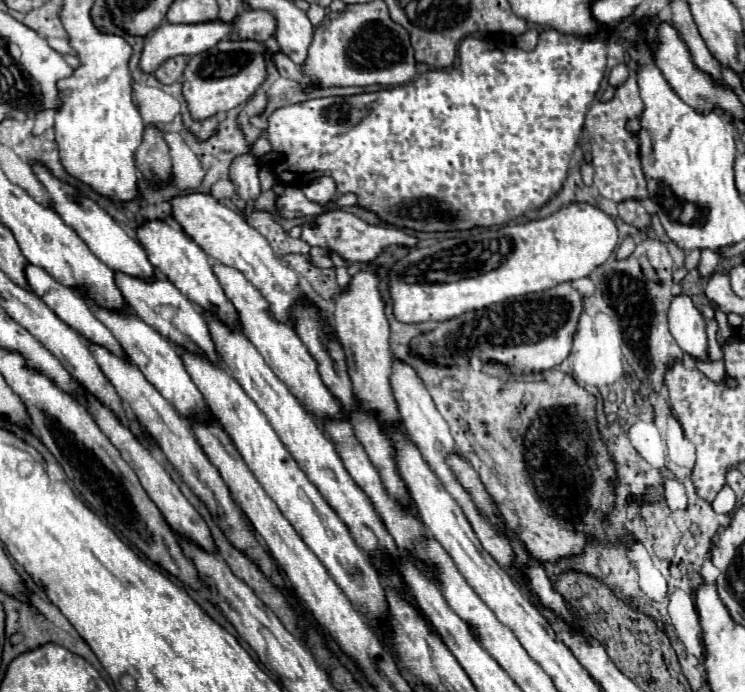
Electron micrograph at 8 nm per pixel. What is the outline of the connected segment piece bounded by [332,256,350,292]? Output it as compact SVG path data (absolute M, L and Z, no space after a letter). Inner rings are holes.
M332 256L332 262L334 262L334 266L336 266L336 274L338 274L338 286L340 286L340 290L344 292L344 290L348 290L348 284L350 284L350 276L348 276L348 272L346 272L346 266L344 266L344 262L338 258L338 256Z

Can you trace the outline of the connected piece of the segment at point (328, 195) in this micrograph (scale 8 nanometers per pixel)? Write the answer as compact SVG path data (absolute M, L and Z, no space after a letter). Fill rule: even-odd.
M320 176L316 180L312 180L306 188L304 188L304 194L310 202L316 202L320 206L326 206L334 200L336 196L336 184L332 178L328 176Z

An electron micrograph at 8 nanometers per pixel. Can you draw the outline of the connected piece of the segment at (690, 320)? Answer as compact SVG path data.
M680 294L672 300L668 312L668 324L674 340L686 354L708 362L706 322L688 296Z

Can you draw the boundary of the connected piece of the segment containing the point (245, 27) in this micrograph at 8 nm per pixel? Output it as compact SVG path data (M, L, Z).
M244 10L238 18L238 30L242 40L266 42L276 30L276 20L264 10Z

